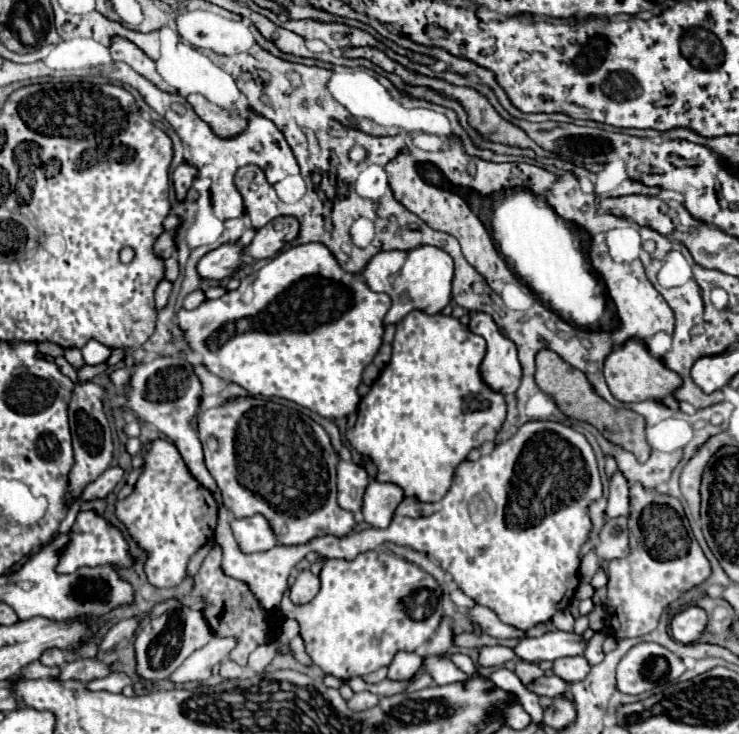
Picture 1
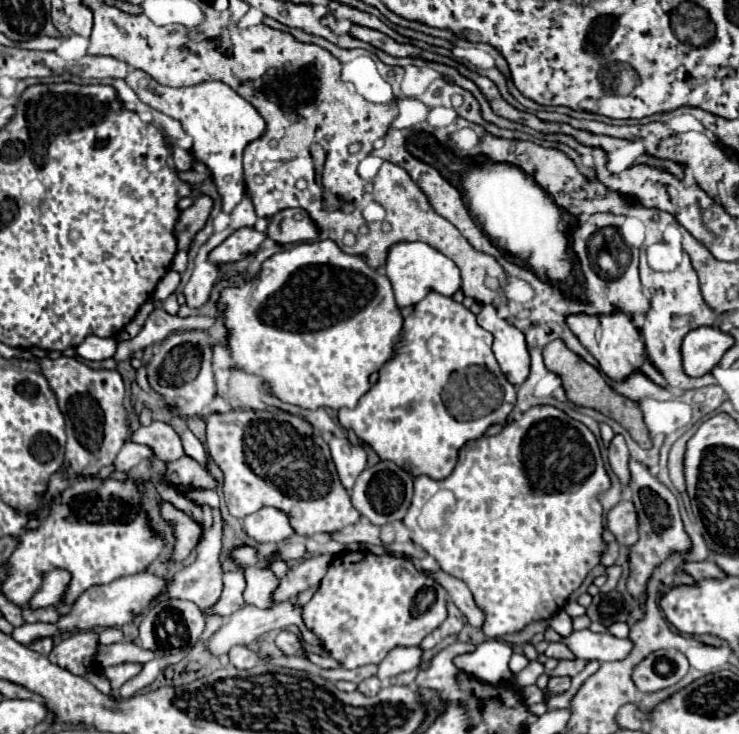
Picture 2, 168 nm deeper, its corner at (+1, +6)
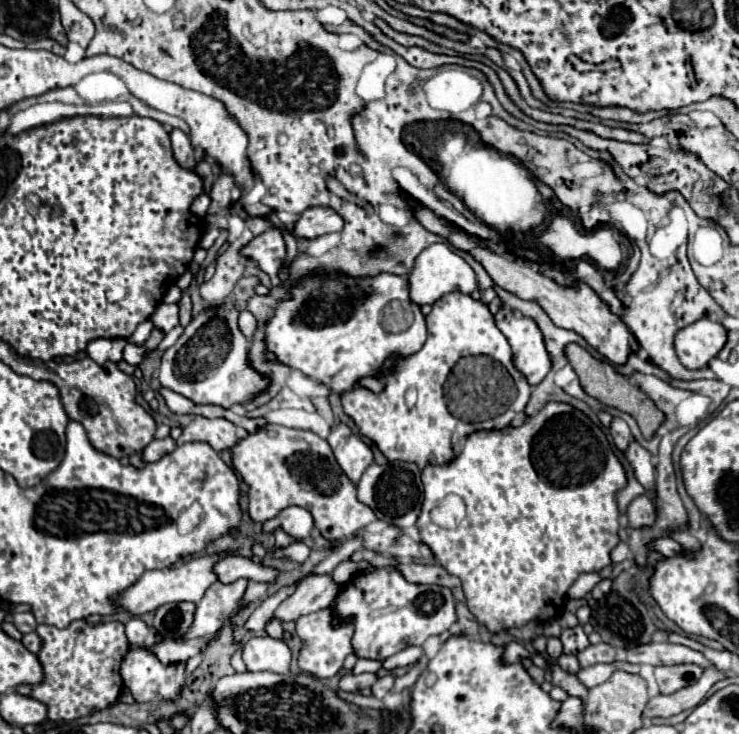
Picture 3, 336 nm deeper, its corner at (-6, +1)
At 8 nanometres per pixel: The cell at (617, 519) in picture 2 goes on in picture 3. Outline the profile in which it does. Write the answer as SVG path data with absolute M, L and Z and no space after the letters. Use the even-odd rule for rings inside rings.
M640 495L630 503L630 507L628 507L630 527L652 525L654 519L656 519L656 505L648 495Z

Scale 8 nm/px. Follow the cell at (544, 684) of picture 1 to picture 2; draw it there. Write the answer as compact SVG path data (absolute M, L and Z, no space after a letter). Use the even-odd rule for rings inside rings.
M561 660L557 664L557 668L551 670L551 676L569 676L569 678L573 678L575 674L579 674L583 670L585 664L587 664L585 660Z

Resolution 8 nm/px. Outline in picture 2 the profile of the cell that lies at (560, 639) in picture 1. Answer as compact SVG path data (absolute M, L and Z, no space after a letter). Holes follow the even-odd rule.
M547 628L545 640L565 642L565 646L581 660L623 660L631 650L629 640L619 640L611 634L595 634L589 628L573 630L569 636L561 636L553 628Z

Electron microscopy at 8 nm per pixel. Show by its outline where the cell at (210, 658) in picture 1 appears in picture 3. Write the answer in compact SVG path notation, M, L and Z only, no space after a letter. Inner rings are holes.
M308 573L298 583L296 591L280 603L274 617L278 621L296 621L300 615L320 611L328 607L332 599L336 599L336 595L340 593L340 587L342 585L332 581L330 573L324 573L324 575Z

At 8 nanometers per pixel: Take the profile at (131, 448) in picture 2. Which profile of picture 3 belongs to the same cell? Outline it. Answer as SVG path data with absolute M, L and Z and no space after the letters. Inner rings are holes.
M172 437L168 439L154 439L146 449L144 449L144 461L158 461L166 453L172 453L176 449L176 441Z

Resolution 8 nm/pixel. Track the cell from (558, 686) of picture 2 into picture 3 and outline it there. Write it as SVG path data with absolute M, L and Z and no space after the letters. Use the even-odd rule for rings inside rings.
M562 653L562 655L558 657L558 665L560 665L564 671L568 671L568 673L578 673L578 669L580 669L576 655L564 655L564 653Z

